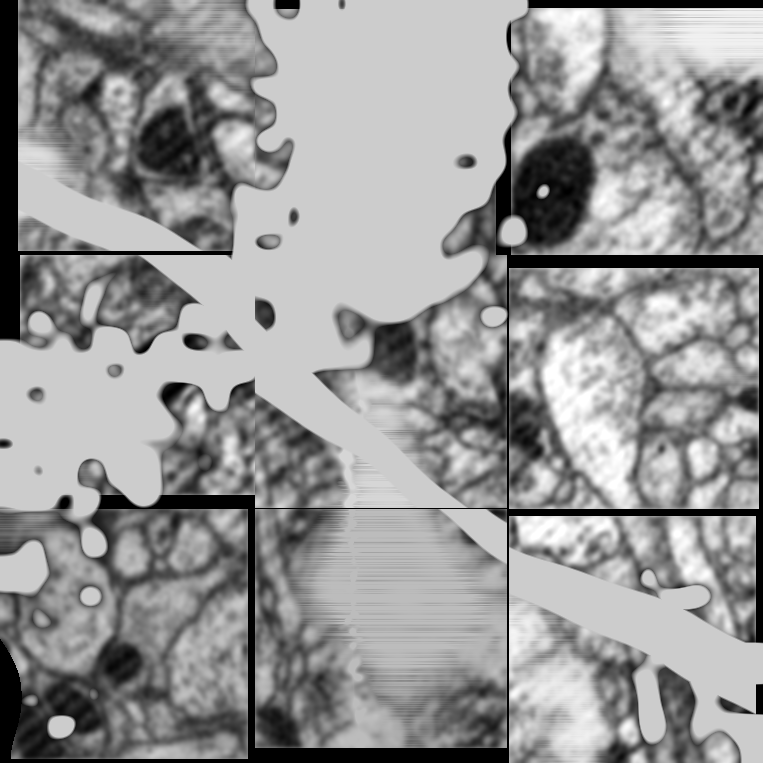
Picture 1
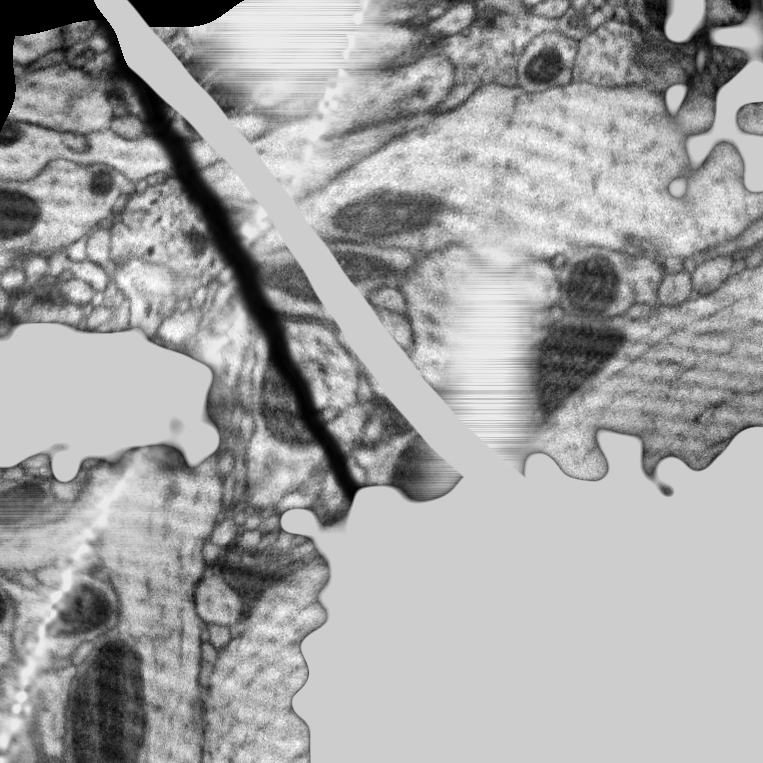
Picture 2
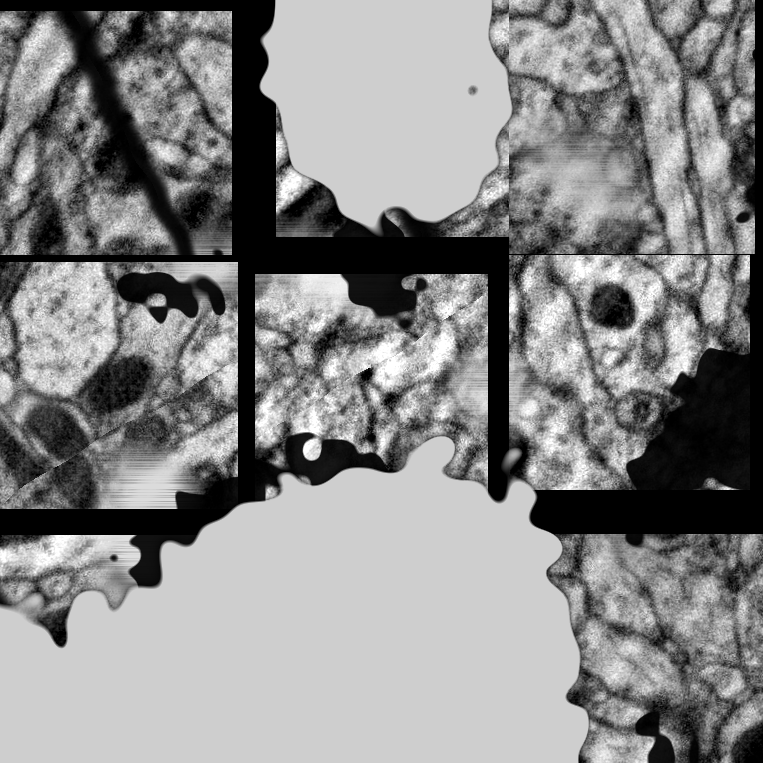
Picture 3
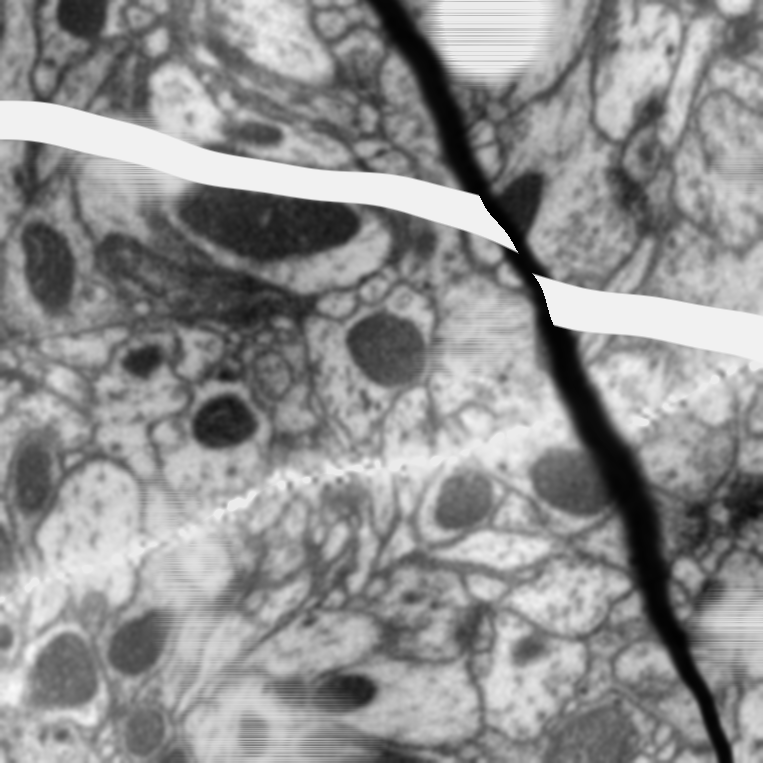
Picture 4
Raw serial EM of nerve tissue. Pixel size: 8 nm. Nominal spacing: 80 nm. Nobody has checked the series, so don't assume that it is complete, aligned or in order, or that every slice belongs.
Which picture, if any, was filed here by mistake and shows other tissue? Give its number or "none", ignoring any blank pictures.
2

